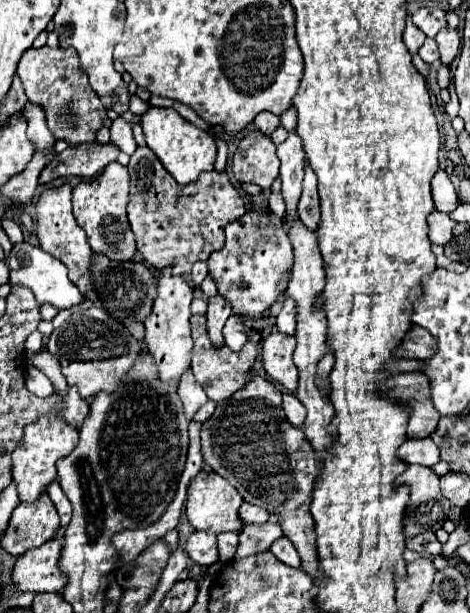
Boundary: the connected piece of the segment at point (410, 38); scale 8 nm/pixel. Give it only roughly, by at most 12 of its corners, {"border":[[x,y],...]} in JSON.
{"border":[[406,18],[402,38],[408,50],[418,52],[426,36]]}

